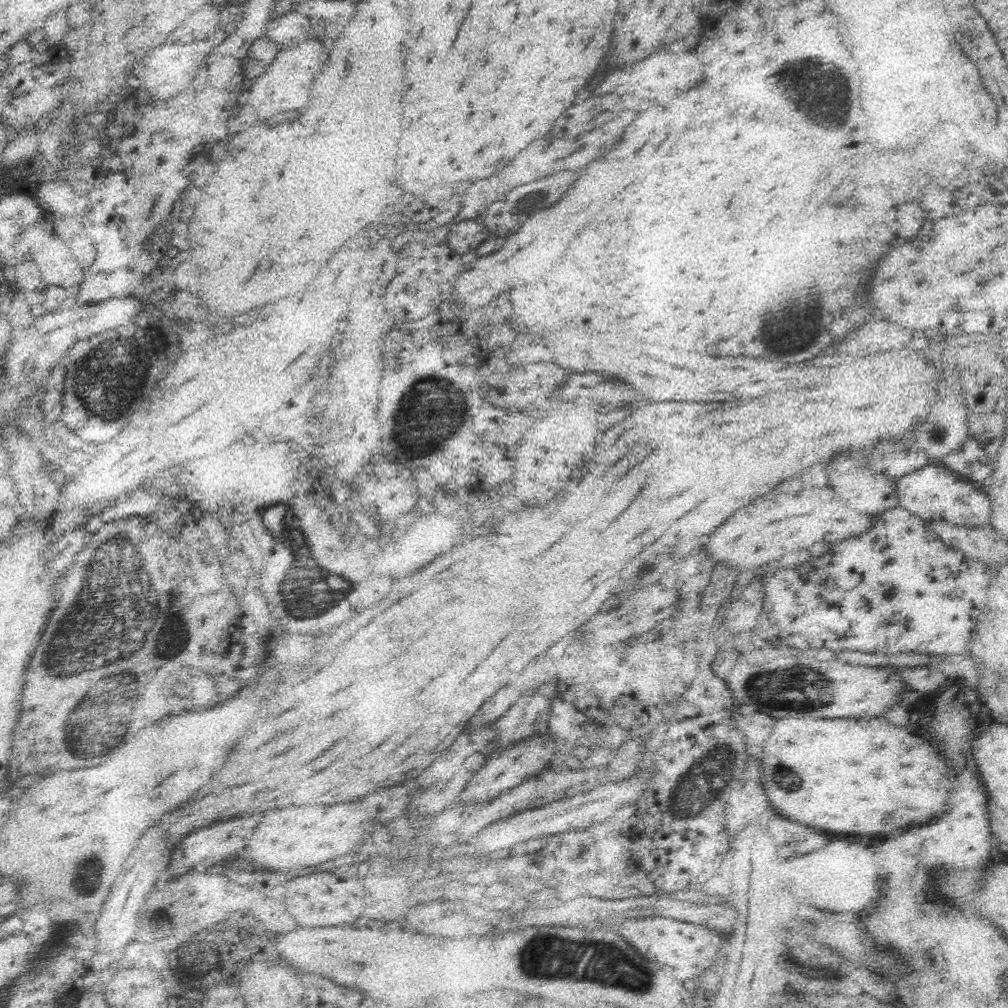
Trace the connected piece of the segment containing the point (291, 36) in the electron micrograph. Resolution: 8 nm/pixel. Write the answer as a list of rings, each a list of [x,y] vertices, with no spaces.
[[[284,4],[274,19],[268,24],[269,35],[272,40],[282,45],[304,38],[310,30],[308,16],[299,13],[294,7]]]

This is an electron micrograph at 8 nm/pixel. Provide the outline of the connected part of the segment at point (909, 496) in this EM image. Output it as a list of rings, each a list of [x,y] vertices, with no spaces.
[[[922,466],[904,473],[902,478],[891,480],[894,494],[902,508],[920,518],[921,521],[939,522],[957,529],[986,529],[992,527],[992,511],[982,487],[965,481],[950,472],[946,467]]]

